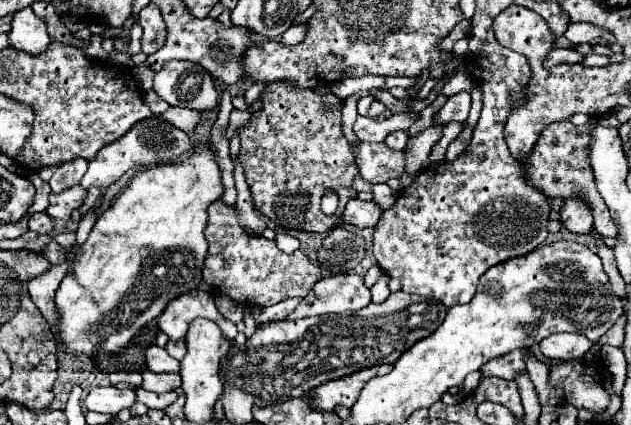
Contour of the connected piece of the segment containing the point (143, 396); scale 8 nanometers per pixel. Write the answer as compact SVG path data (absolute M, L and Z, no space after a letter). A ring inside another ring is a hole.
M142 387L136 389L136 401L144 403L148 409L164 409L170 401L174 401L178 395L174 391L170 393L162 393L162 395L156 395L156 393L148 393L144 391Z

